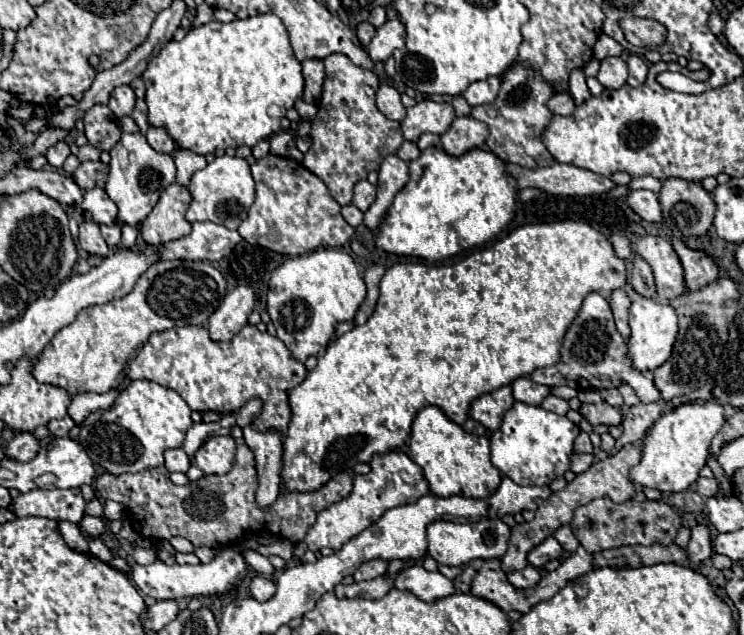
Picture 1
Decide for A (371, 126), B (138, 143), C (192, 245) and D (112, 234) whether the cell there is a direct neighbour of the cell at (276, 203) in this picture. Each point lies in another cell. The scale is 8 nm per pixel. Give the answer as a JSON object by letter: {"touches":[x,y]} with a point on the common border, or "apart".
{"A":{"touches":[323,183]},"B":"apart","C":{"touches":[239,234]},"D":"apart"}

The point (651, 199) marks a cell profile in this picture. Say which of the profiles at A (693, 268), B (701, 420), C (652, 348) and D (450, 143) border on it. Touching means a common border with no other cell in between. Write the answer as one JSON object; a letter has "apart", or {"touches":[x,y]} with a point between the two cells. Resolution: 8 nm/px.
{"A":"apart","B":"apart","C":"apart","D":"apart"}

